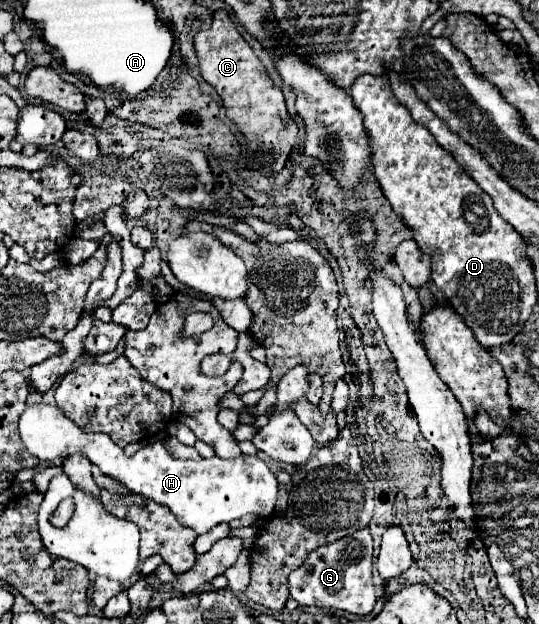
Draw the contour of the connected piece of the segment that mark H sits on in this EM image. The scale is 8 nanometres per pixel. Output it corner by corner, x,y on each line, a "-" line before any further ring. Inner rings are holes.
34,404
28,406
20,418
20,436
28,452
40,460
66,458
70,454
86,454
92,464
100,466
102,474
120,480
130,492
148,496
166,504
182,526
192,528
198,534
210,532
222,522
230,522
244,514
258,514
266,518
276,508
278,482
270,468
256,456
238,456
234,460
222,460
218,456
210,460
178,460
162,442
140,448
134,456
126,456
124,448
114,444
104,434
86,434
72,424
58,406

